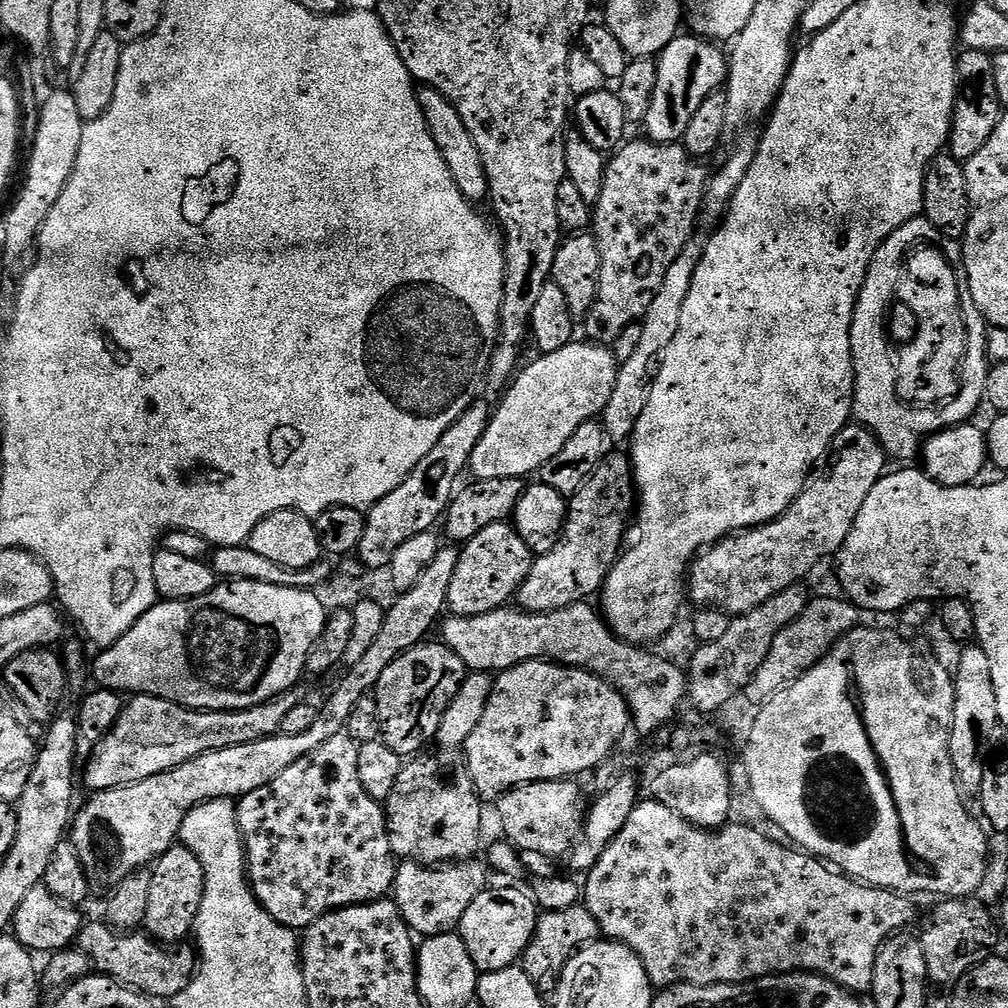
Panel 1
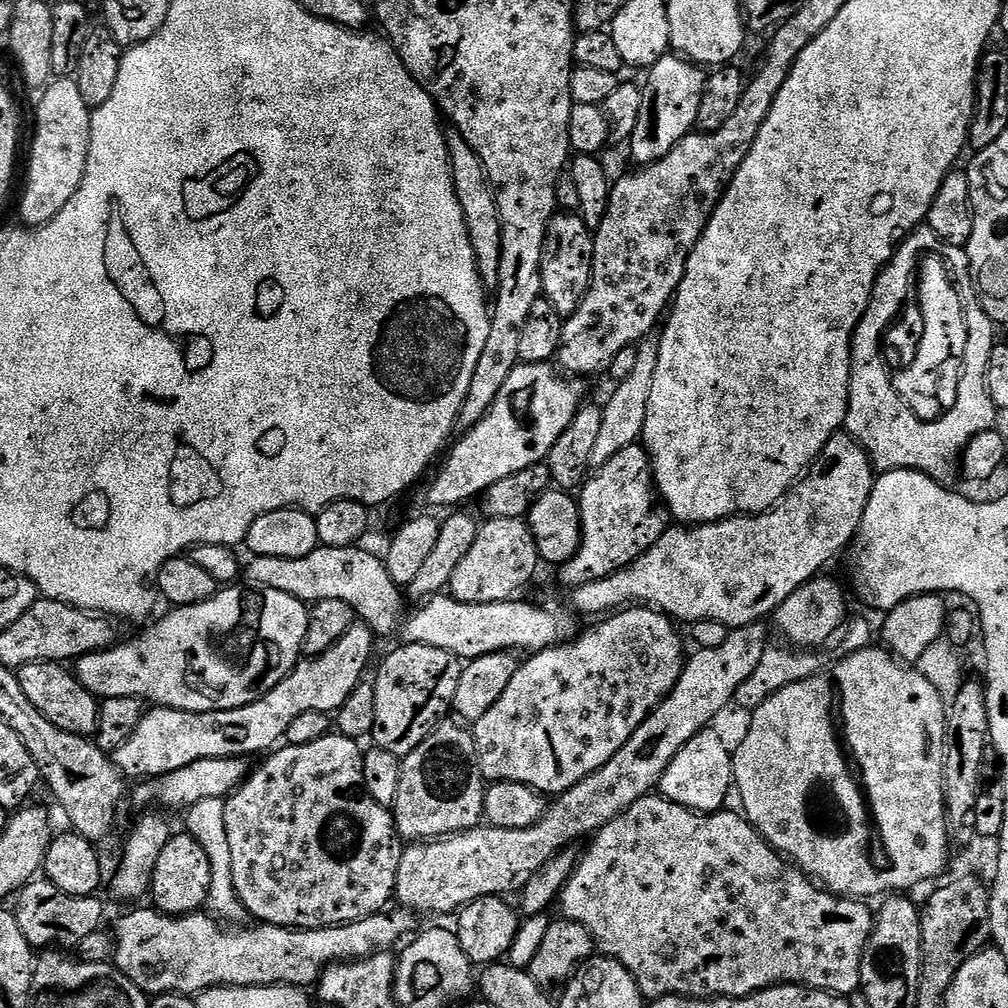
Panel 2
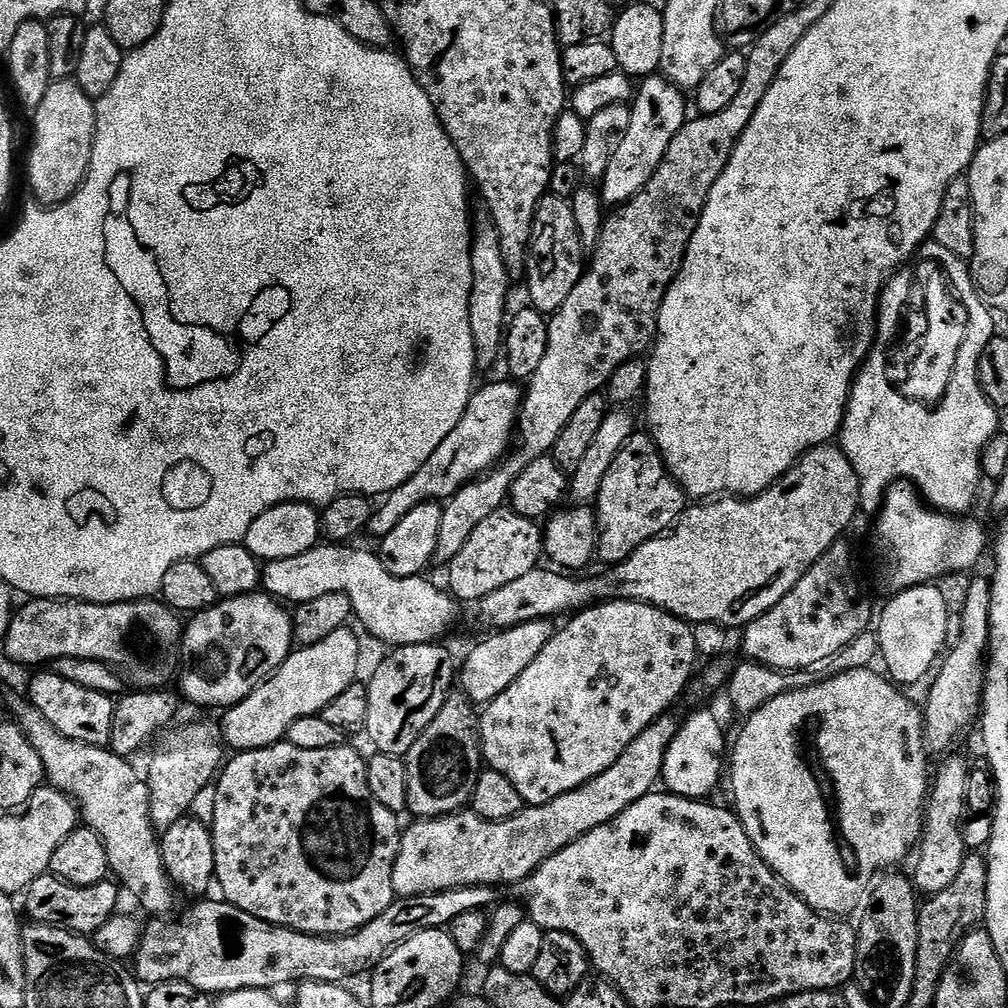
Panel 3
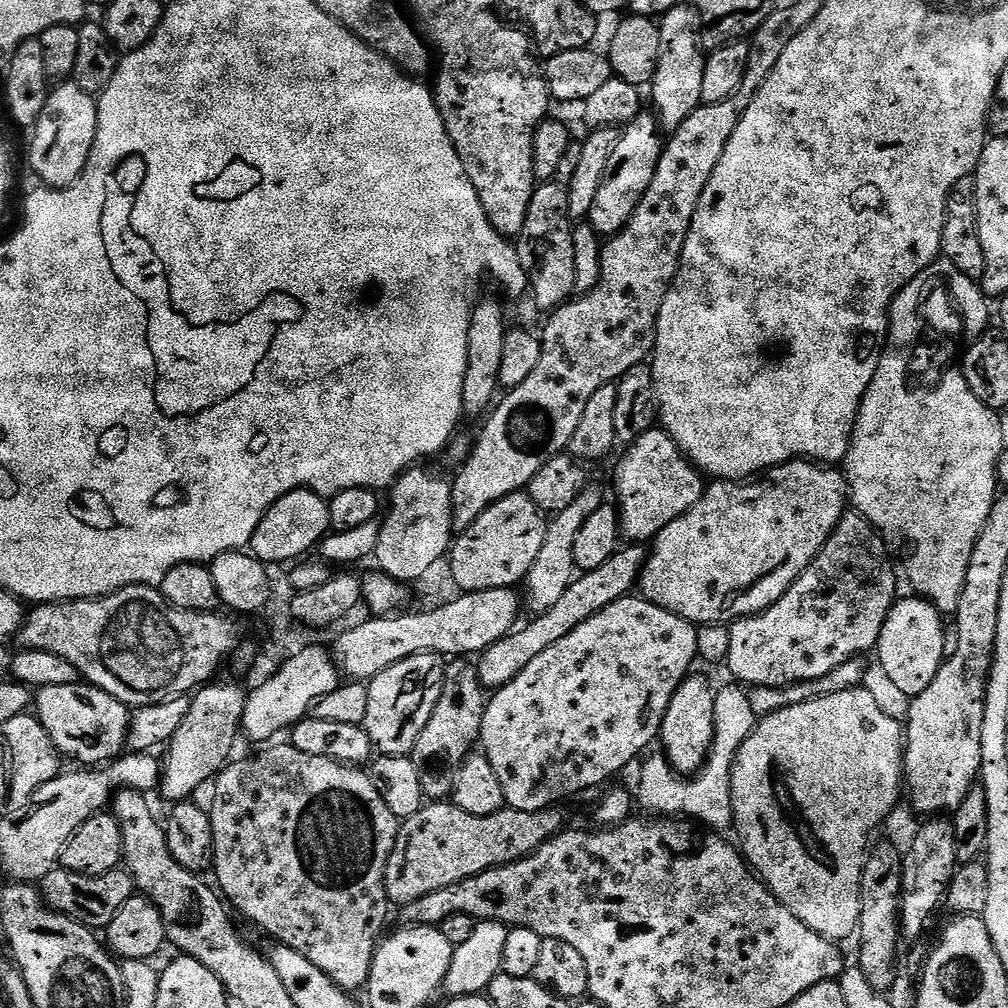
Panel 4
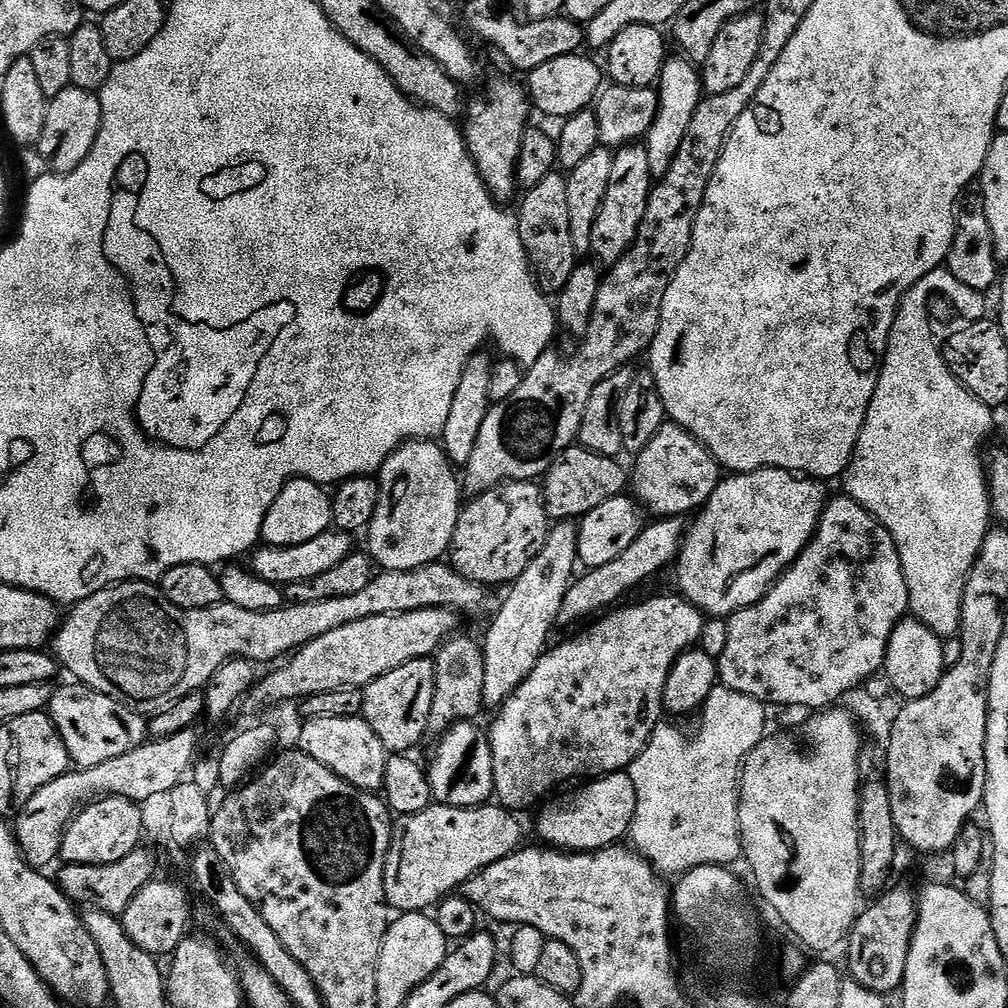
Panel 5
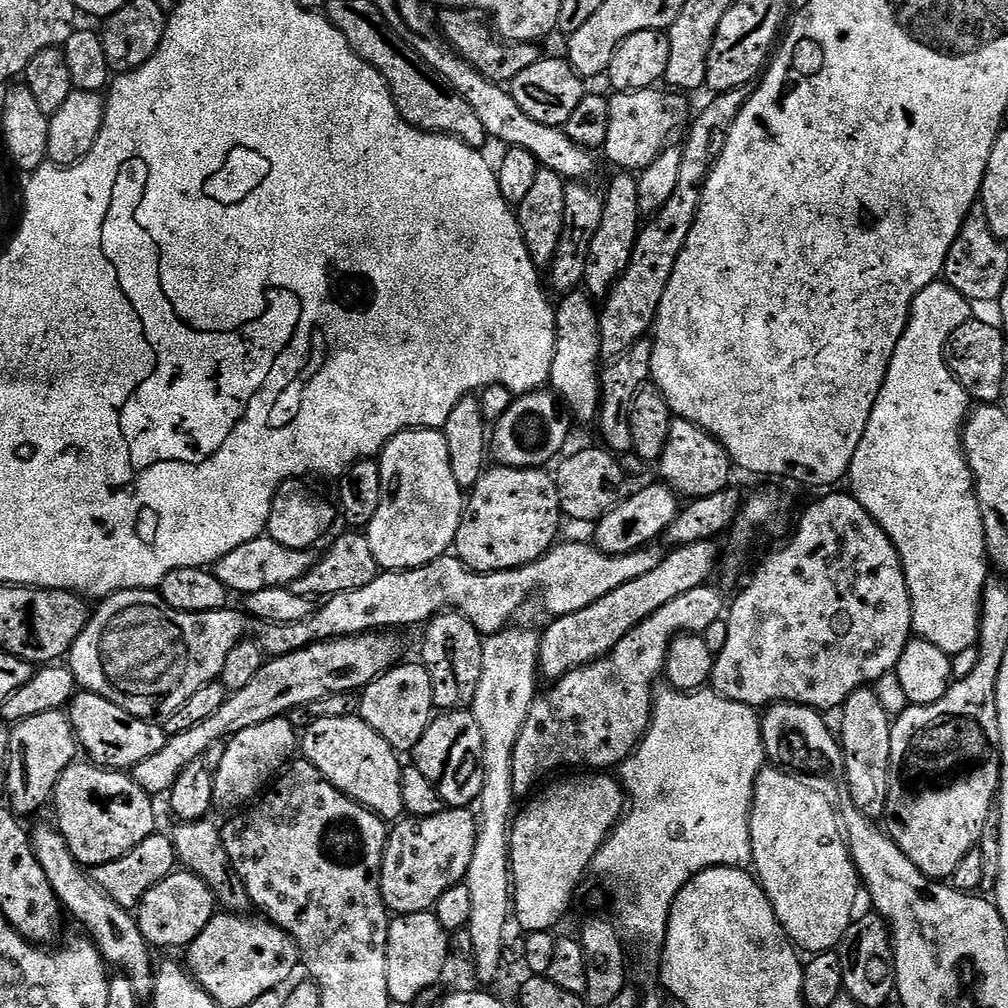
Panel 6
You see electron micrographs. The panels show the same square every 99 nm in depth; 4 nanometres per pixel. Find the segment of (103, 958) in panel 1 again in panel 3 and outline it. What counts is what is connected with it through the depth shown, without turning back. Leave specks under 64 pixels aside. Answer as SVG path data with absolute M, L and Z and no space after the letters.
M455 888L438 894L425 896L406 896L393 900L392 905L374 922L362 926L356 932L345 936L310 936L294 932L289 928L276 928L262 922L223 899L201 899L189 912L181 914L177 920L172 918L152 918L147 921L144 937L134 957L134 975L141 985L155 986L169 984L172 980L181 980L184 984L194 986L205 994L223 994L225 992L242 992L245 990L276 990L279 984L295 985L297 982L313 980L319 984L344 984L351 976L371 973L402 942L414 934L426 930L447 929L458 918L458 914L470 914L488 910L497 903L497 893L490 888Z

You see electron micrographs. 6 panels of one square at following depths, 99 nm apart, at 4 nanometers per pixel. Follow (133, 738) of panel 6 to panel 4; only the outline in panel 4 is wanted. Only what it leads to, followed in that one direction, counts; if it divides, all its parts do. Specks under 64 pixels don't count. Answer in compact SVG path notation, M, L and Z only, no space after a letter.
M87 682L55 684L39 689L34 696L34 715L42 722L46 734L61 757L77 760L80 766L104 766L117 759L128 743L128 705L118 702L106 690Z

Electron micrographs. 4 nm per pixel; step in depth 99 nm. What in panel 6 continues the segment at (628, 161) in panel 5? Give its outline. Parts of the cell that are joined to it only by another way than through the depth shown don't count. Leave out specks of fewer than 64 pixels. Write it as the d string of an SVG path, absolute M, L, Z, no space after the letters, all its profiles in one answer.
M632 174L616 175L620 176L614 177L608 186L608 192L603 193L602 226L598 226L598 234L594 234L592 252L586 258L583 287L592 298L607 296L608 291L620 280L621 274L628 269L642 227L637 177Z

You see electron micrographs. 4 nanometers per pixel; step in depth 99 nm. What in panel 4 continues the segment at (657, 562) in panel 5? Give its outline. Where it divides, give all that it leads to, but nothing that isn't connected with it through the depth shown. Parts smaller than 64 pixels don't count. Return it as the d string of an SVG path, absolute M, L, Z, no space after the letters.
M632 542L621 547L609 560L602 562L598 570L577 575L572 585L566 590L566 594L558 598L558 606L539 613L525 628L517 627L498 642L494 642L494 646L479 653L476 669L485 689L495 690L506 687L519 672L526 670L526 666L530 666L530 662L534 662L534 658L538 658L538 654L554 646L554 642L566 638L566 634L570 634L574 626L582 626L586 618L594 618L594 614L606 610L606 606L629 595L637 587L640 572L648 560L648 553L649 549L640 542Z

